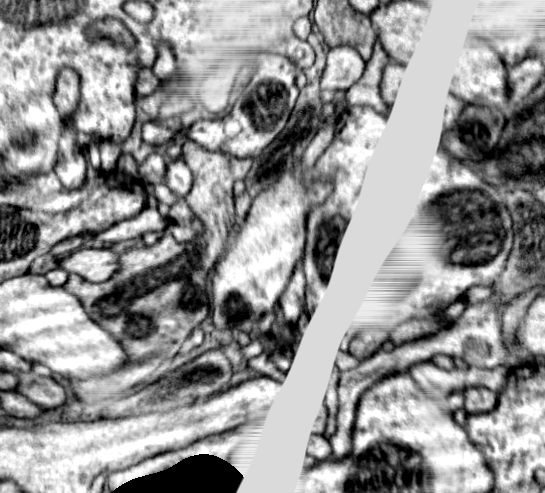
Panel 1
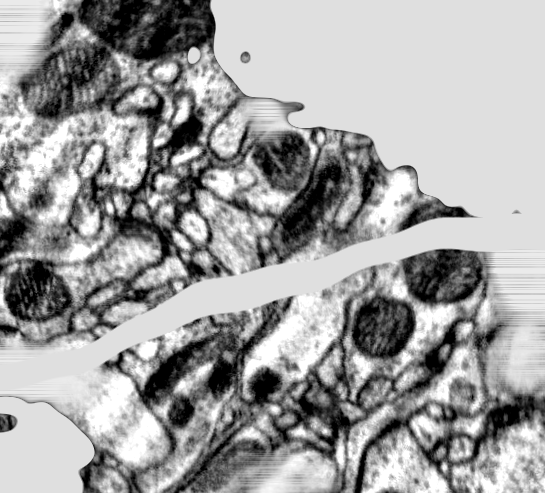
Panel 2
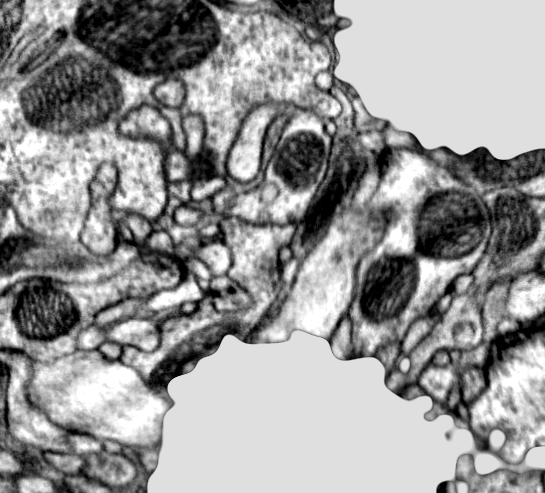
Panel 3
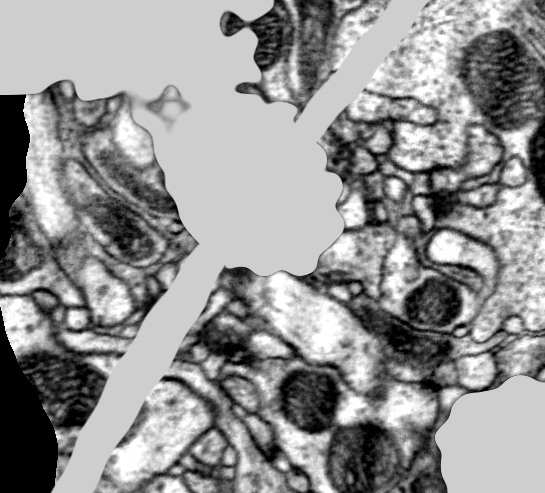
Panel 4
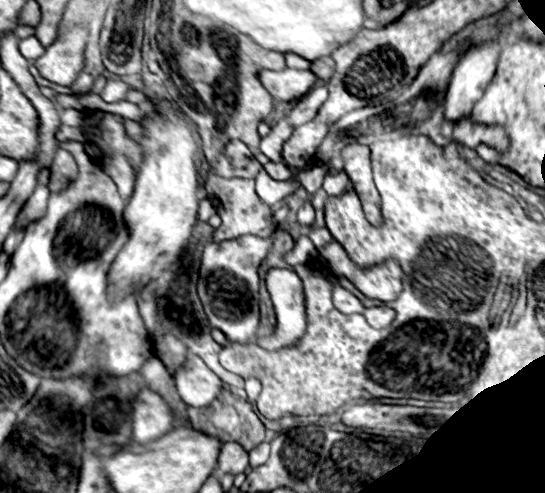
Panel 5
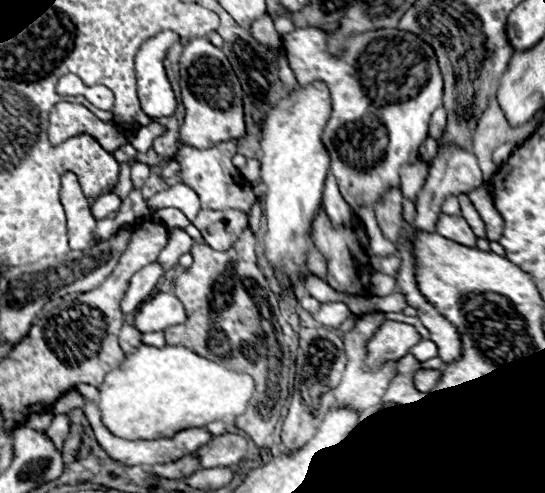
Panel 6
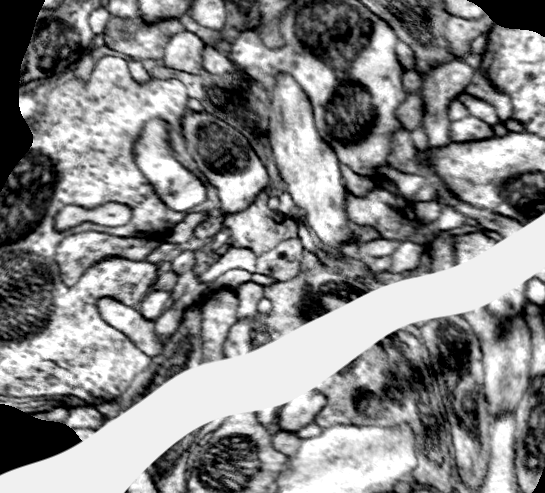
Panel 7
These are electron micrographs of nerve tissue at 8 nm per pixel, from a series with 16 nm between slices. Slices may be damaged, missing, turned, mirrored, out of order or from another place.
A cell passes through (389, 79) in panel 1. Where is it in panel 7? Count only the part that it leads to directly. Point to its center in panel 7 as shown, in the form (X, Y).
(209, 10)

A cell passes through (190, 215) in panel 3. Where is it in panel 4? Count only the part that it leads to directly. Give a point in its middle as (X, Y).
(393, 187)

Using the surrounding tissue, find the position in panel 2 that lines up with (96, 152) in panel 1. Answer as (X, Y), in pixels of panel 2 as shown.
(110, 203)

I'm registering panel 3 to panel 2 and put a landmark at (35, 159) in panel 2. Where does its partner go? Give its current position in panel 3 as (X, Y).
(42, 172)

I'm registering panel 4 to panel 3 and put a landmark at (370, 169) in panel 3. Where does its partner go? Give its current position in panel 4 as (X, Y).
(416, 372)

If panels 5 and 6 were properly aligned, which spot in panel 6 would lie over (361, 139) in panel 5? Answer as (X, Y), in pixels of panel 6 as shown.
(79, 256)

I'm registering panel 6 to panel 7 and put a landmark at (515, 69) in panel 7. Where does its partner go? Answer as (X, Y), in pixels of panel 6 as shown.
(518, 200)

